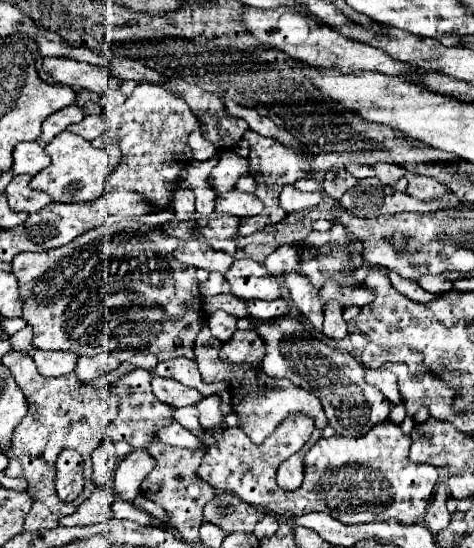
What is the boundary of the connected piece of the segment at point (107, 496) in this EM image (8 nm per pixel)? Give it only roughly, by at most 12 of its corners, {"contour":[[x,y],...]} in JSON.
{"contour":[[96,487],[92,497],[70,517],[68,525],[96,525],[110,519],[112,487]]}

